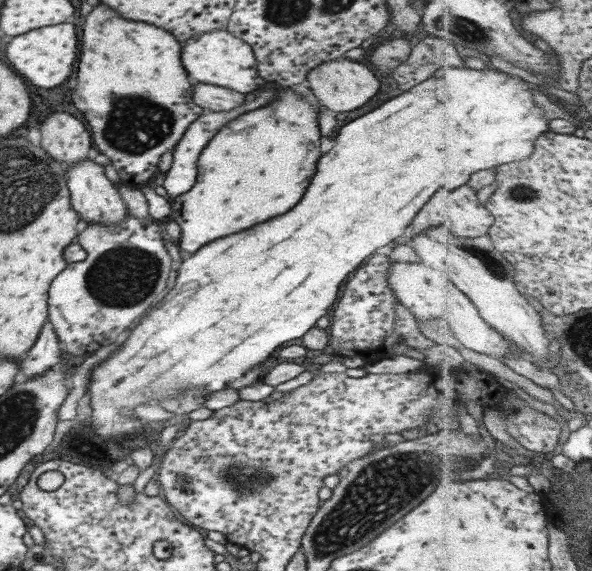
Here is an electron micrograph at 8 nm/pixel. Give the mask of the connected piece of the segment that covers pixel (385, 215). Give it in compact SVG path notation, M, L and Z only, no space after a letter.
M458 57L452 68L447 66L437 69L431 74L429 79L421 81L405 91L403 95L397 95L389 101L385 101L383 105L379 105L377 109L353 119L351 123L343 125L337 135L333 137L333 147L319 157L315 173L309 181L309 185L305 187L303 197L299 199L299 203L289 209L285 215L277 215L277 219L269 219L265 223L257 223L251 229L245 229L237 235L229 235L225 239L217 239L213 243L203 245L199 251L195 251L191 257L179 262L176 266L177 277L173 288L157 304L149 309L139 323L129 331L127 339L120 343L117 351L113 351L103 362L94 366L89 374L89 407L91 408L91 416L85 427L91 427L93 433L101 439L111 439L111 437L125 437L125 435L133 435L133 433L141 433L143 431L143 423L135 415L121 415L119 409L129 408L131 411L143 403L151 401L163 401L165 397L177 397L179 393L183 393L185 389L191 387L207 387L211 389L209 393L204 395L203 408L209 411L217 411L221 408L228 407L239 401L238 391L234 387L229 387L229 383L251 371L255 365L263 363L272 351L279 349L280 345L285 345L287 341L299 339L310 331L315 322L327 314L331 309L331 305L335 305L335 299L340 293L343 284L349 277L357 271L357 268L370 258L377 247L383 247L390 241L399 239L399 235L403 233L403 229L409 225L409 219L417 213L417 209L421 207L435 191L438 190L456 190L458 187L469 183L469 177L481 169L491 169L491 167L499 167L501 163L511 163L511 161L519 161L519 159L529 158L533 154L537 138L548 133L551 123L545 119L545 109L538 105L537 95L542 92L533 90L529 82L515 75L507 74L498 69L488 69L480 64L475 64L469 59Z

